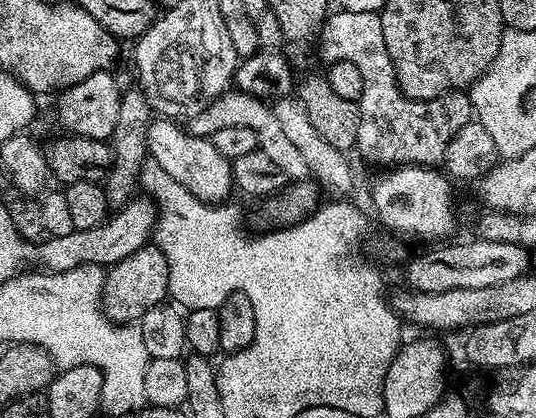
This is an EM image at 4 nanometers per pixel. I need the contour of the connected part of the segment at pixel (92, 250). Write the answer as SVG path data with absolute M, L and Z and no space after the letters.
M135 195L96 229L75 229L64 237L47 237L46 268L53 273L64 273L82 265L116 265L152 240L157 218L159 211L155 208L155 202L146 195Z

